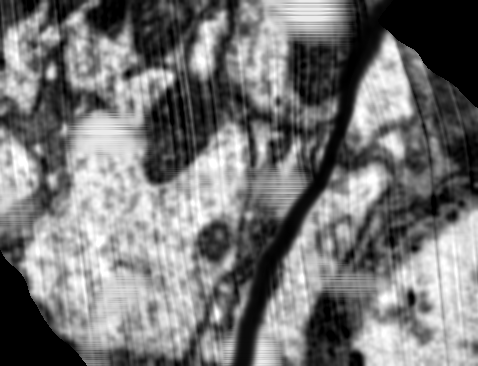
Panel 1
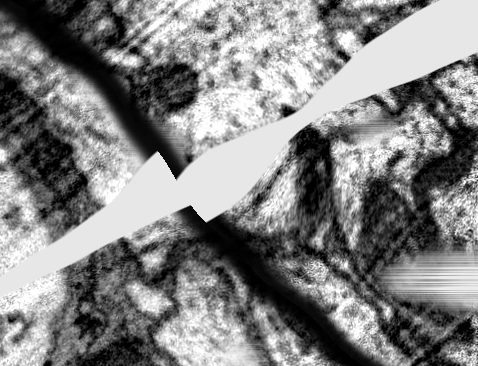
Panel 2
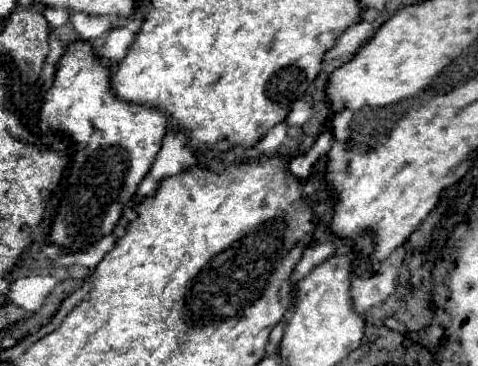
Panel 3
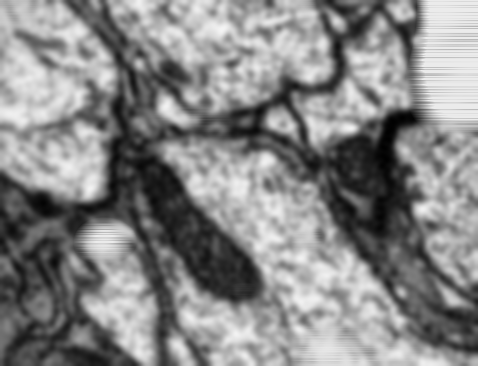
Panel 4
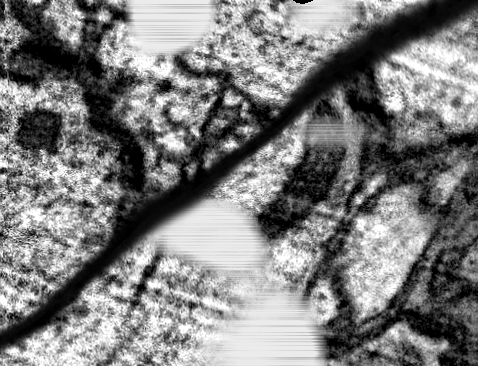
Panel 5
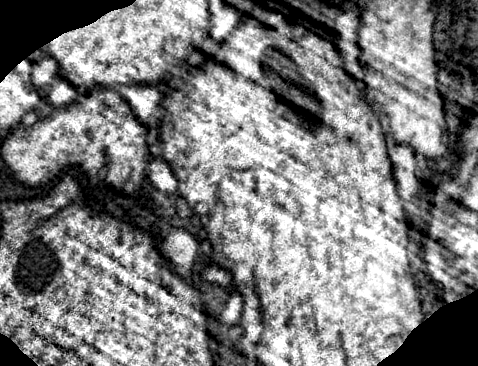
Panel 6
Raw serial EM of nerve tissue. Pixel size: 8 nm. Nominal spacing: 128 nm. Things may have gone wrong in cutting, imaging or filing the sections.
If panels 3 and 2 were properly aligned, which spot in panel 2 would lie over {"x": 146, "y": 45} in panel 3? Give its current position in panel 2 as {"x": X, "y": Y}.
{"x": 304, "y": 33}

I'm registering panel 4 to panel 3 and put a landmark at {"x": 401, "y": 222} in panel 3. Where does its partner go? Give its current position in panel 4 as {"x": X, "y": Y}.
{"x": 76, "y": 222}

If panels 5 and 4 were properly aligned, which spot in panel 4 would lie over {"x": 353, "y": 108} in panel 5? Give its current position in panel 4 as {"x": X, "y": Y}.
{"x": 109, "y": 129}

